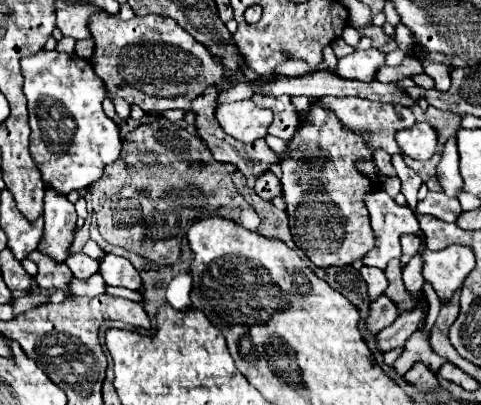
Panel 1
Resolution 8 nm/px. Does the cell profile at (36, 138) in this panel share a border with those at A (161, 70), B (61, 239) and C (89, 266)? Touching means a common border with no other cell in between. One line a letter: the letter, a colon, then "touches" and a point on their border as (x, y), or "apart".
A: touches (97, 75)
B: touches (56, 192)
C: apart

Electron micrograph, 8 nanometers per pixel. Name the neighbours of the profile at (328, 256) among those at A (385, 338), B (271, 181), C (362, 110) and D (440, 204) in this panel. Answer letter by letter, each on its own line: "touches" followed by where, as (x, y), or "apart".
A: apart
B: touches (281, 186)
C: touches (344, 126)
D: apart

